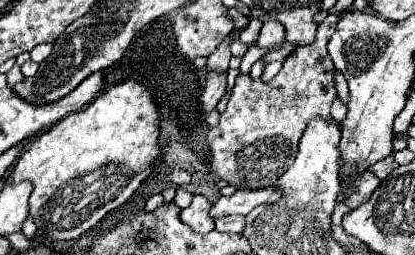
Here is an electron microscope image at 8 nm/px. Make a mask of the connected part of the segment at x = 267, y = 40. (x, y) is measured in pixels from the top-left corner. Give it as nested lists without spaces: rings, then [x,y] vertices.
[[[267,21],[267,23],[263,23],[261,33],[259,33],[259,39],[257,39],[257,47],[277,49],[277,47],[285,41],[285,35],[283,35],[281,31],[283,31],[283,25],[277,23],[277,21]]]

